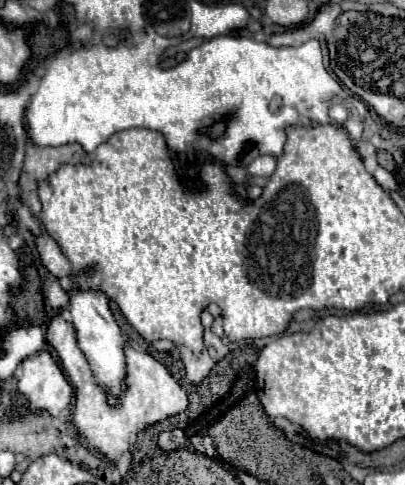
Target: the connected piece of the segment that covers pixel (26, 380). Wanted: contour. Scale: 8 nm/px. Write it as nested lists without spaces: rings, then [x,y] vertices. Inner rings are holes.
[[[47,350],[21,362],[17,388],[25,394],[29,410],[37,414],[59,416],[73,402],[73,388]]]

